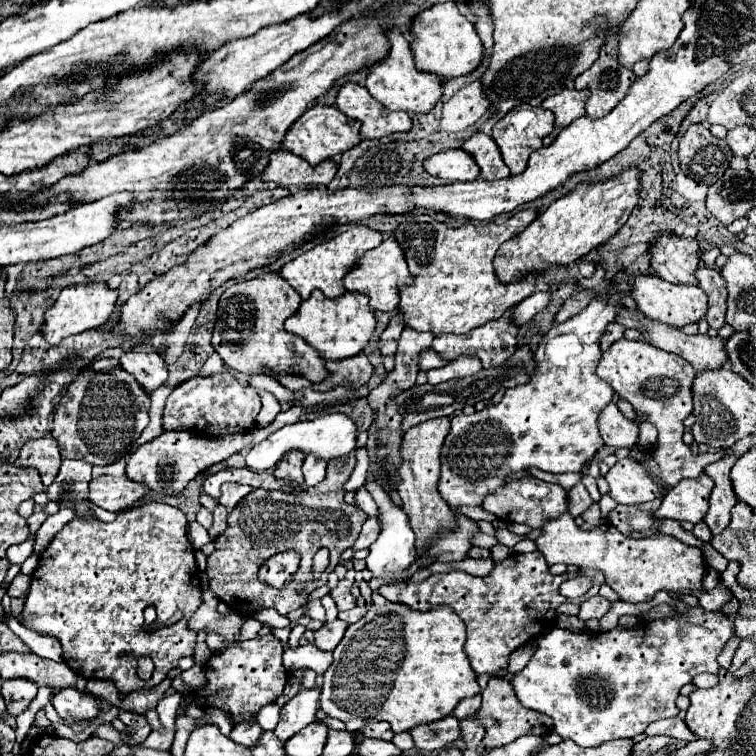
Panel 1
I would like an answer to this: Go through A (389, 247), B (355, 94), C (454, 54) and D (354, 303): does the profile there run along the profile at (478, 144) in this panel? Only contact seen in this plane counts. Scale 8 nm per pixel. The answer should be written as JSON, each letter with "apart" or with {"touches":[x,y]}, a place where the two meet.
{"A":"apart","B":"apart","C":"apart","D":"apart"}

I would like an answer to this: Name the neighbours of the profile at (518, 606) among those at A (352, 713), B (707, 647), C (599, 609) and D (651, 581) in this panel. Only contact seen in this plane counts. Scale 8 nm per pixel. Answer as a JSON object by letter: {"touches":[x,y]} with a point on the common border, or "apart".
{"A":{"touches":[430,609]},"B":{"touches":[544,633]},"C":{"touches":[588,598]},"D":{"touches":[599,572]}}

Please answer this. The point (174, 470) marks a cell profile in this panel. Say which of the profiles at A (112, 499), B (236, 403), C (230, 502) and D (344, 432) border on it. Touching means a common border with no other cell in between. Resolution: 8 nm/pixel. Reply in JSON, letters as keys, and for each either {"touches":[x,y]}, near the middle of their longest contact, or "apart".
{"A":{"touches":[137,482]},"B":{"touches":[208,434]},"C":"apart","D":{"touches":[276,431]}}

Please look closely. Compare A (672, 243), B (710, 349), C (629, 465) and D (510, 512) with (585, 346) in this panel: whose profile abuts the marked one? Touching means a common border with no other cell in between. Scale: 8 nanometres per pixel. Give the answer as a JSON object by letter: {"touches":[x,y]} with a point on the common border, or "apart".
{"A":{"touches":[649,262]},"B":{"touches":[617,312]},"C":{"touches":[603,379]},"D":{"touches":[492,494]}}

